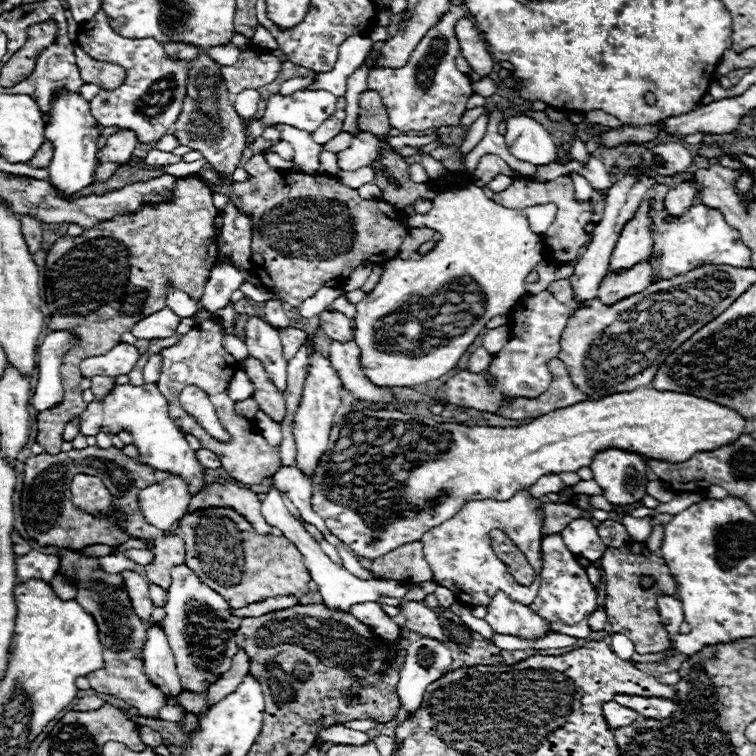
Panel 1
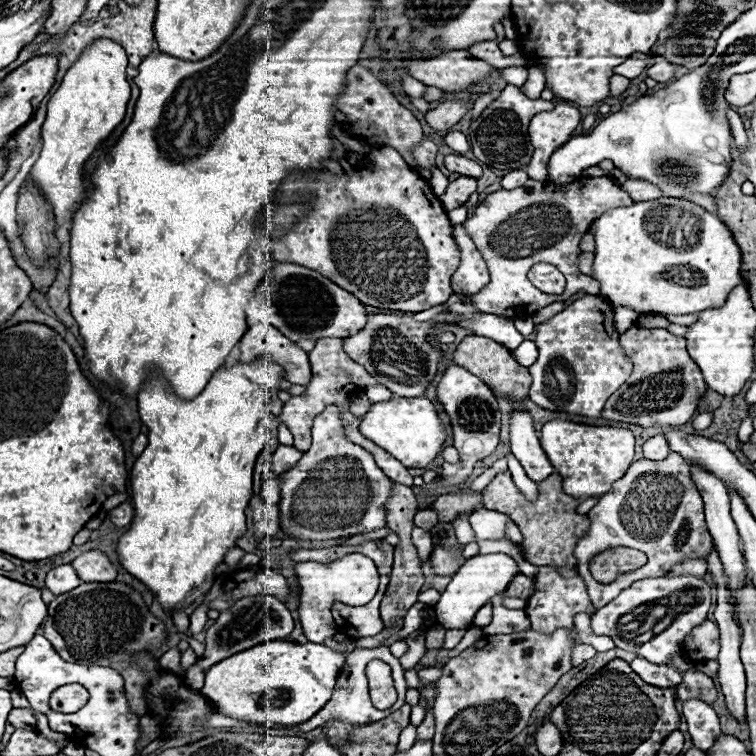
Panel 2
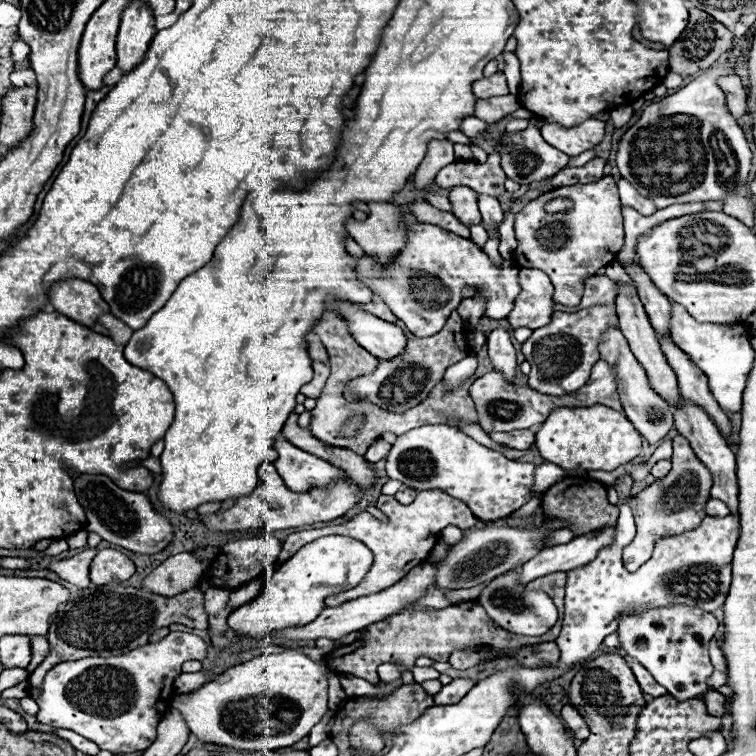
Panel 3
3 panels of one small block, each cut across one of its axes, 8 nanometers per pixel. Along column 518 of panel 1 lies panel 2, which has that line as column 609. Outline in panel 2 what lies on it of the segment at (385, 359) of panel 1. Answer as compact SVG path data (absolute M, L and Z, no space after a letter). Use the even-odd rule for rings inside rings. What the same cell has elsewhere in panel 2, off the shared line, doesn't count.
M658 198L612 208L594 222L594 228L594 278L602 284L600 296L606 296L612 306L630 306L638 314L696 314L706 308L720 308L728 300L732 288L742 282L742 252L730 228L716 214L690 200ZM698 216L702 216L702 240L698 240Z

